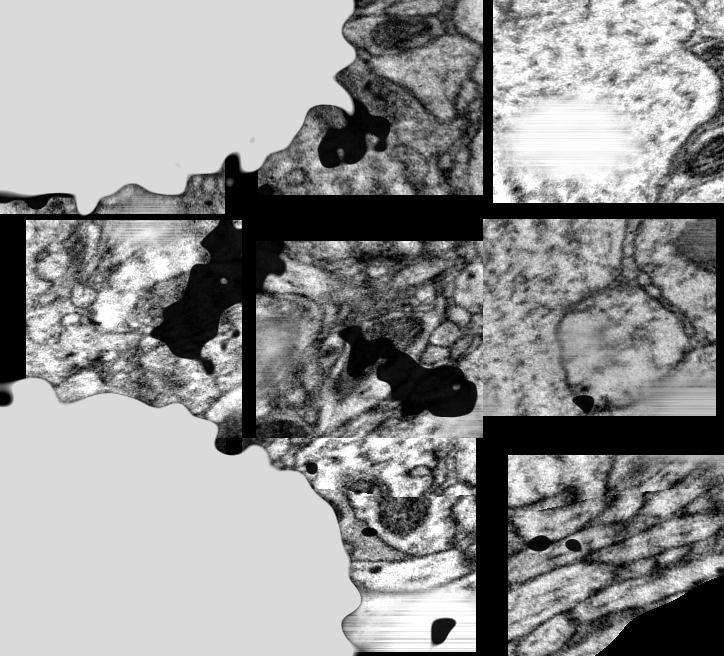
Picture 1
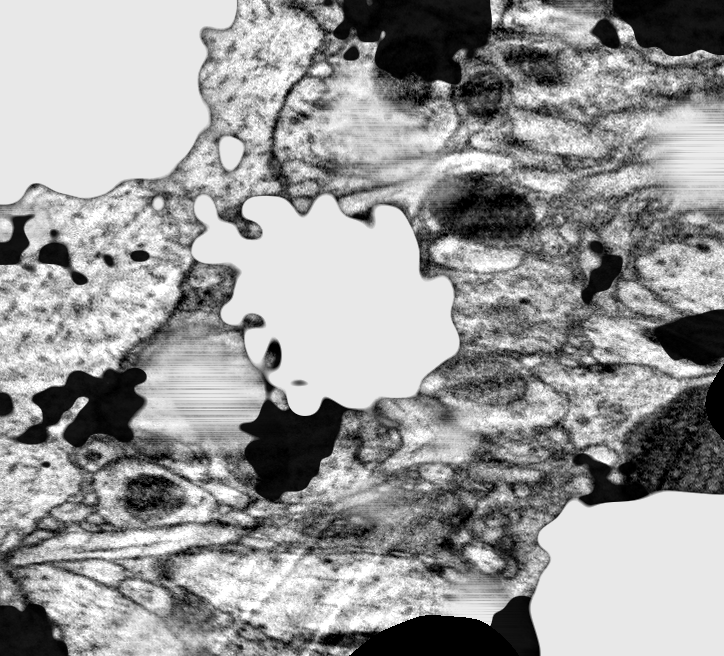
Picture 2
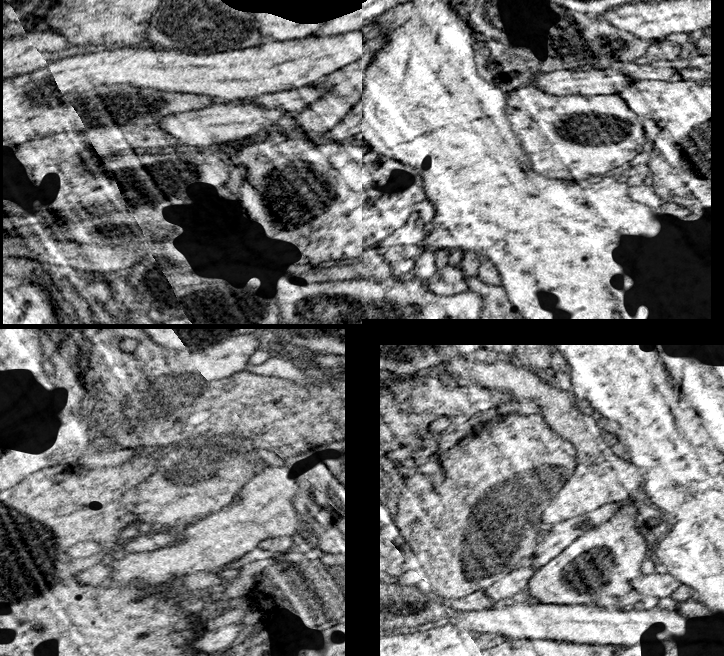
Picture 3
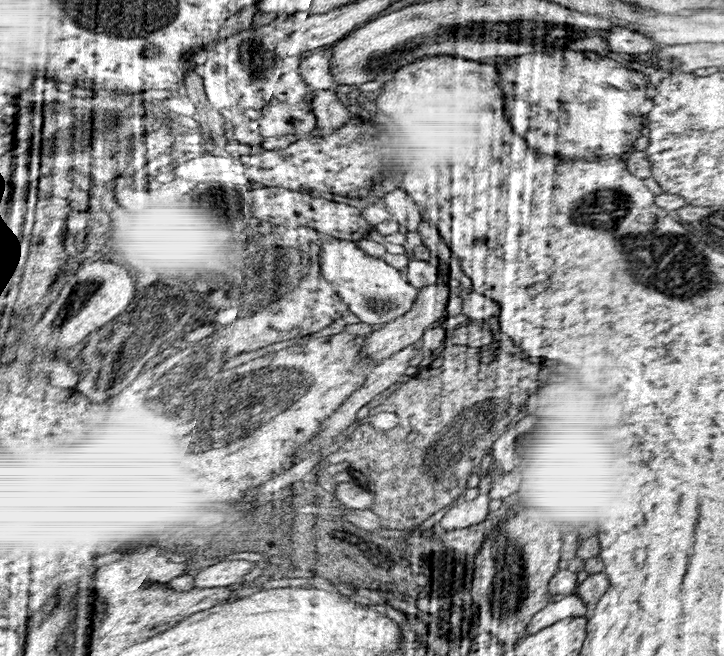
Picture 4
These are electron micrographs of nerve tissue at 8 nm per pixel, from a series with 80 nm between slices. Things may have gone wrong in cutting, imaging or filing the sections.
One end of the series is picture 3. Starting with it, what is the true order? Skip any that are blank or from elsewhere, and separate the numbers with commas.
3, 2, 1, 4

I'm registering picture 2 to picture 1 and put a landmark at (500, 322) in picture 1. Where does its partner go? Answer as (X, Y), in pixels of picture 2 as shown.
(214, 161)

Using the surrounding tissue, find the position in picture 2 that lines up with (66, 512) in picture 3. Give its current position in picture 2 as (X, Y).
(612, 412)

